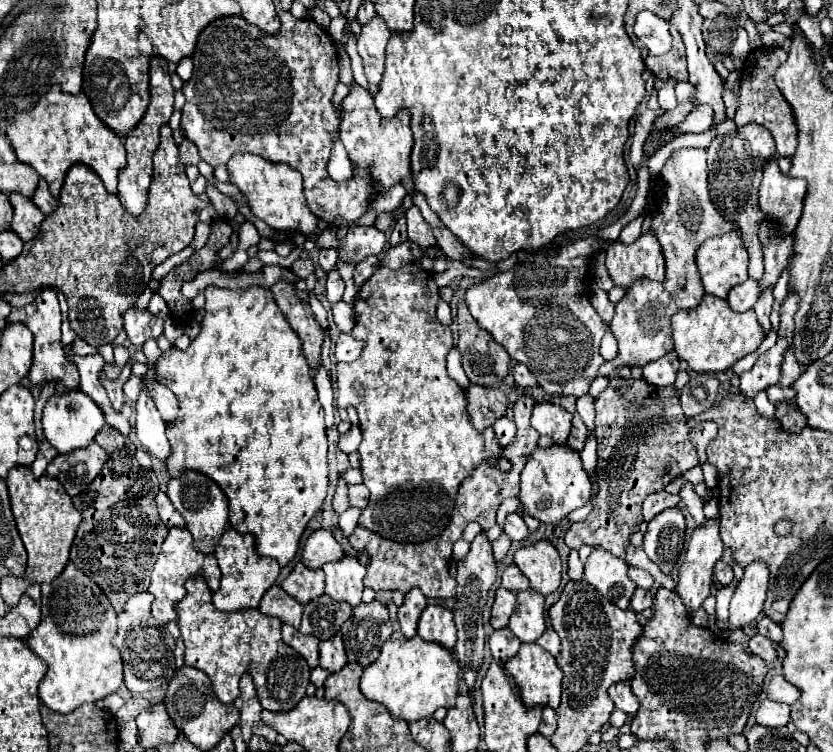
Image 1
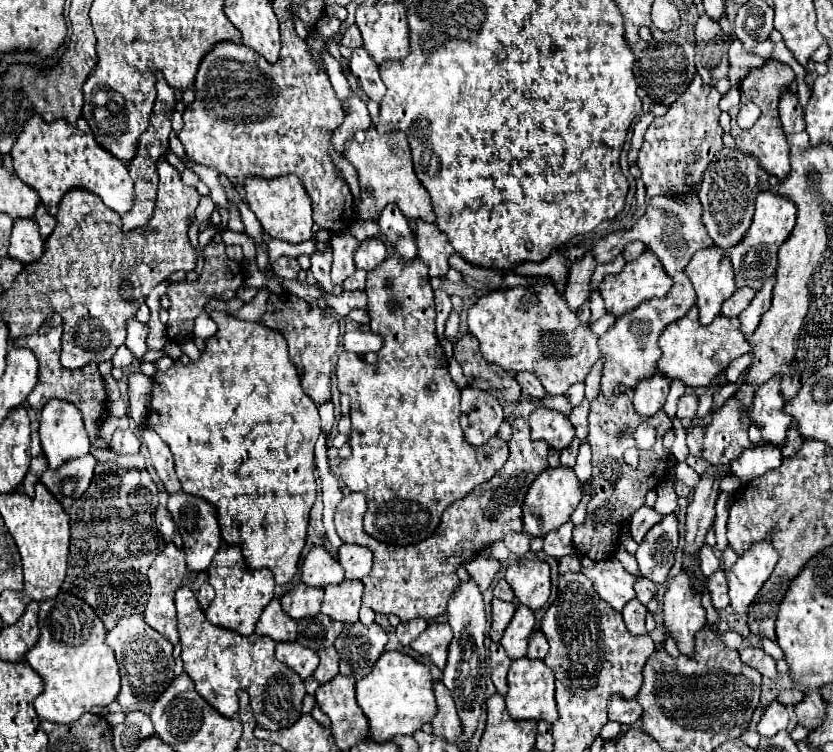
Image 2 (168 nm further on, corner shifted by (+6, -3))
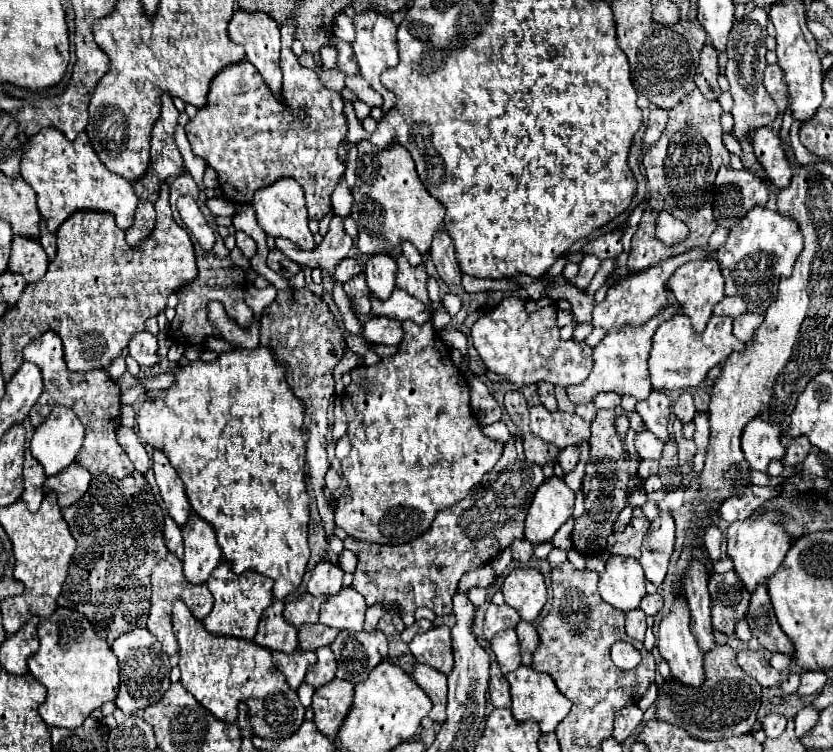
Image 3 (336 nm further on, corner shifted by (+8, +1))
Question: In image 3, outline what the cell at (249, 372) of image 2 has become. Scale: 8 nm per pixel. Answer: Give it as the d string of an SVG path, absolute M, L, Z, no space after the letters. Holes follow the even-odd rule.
M259 345L255 349L233 349L233 351L225 351L219 355L217 361L211 363L201 363L201 365L185 365L185 367L169 367L165 373L175 377L175 383L169 389L153 389L147 391L147 397L137 413L137 431L141 441L145 441L147 445L159 447L165 451L165 455L169 457L171 465L175 467L175 471L179 473L181 481L185 483L185 491L189 497L191 507L195 509L197 515L201 515L205 521L209 521L217 533L217 541L219 547L225 555L225 559L231 563L235 573L243 573L247 569L259 571L267 577L271 577L275 581L273 585L273 599L283 599L285 595L293 593L297 589L297 585L301 583L303 575L305 575L305 567L309 561L309 545L307 545L307 525L309 525L309 491L307 491L307 473L305 473L305 457L307 457L307 441L309 441L309 433L303 429L303 419L305 419L305 407L303 401L299 401L293 393L291 387L285 379L285 363L281 363L279 359L275 359L275 355L271 353L271 349L267 349L265 345Z

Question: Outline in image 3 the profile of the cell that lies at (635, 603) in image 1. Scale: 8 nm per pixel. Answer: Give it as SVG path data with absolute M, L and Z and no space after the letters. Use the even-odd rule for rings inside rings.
M641 609L627 611L627 613L625 613L625 629L627 629L627 635L629 635L631 639L643 641L643 637L645 637L645 629L647 629L645 613L643 613Z

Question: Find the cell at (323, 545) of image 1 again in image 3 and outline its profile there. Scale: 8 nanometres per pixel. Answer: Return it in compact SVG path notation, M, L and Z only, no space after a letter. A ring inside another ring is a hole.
M319 561L311 571L307 591L311 595L335 595L343 587L343 569L331 561Z

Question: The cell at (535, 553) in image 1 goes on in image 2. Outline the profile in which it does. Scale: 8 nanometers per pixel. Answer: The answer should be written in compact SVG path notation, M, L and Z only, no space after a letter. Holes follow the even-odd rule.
M521 559L519 563L511 563L507 565L505 581L511 585L517 603L531 611L541 609L549 599L551 579L549 565L545 561Z

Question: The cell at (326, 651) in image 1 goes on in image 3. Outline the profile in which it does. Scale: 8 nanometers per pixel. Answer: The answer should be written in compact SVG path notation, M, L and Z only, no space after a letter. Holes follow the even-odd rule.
M319 647L317 651L317 663L315 667L307 673L305 681L313 687L321 687L325 683L329 683L331 679L335 679L335 669L337 669L337 661L333 657L331 647Z

